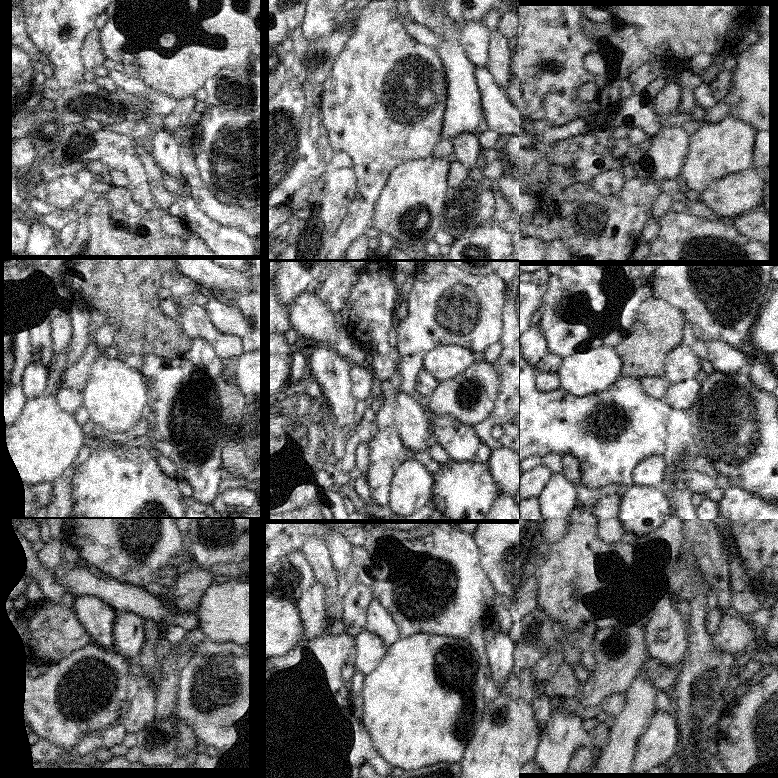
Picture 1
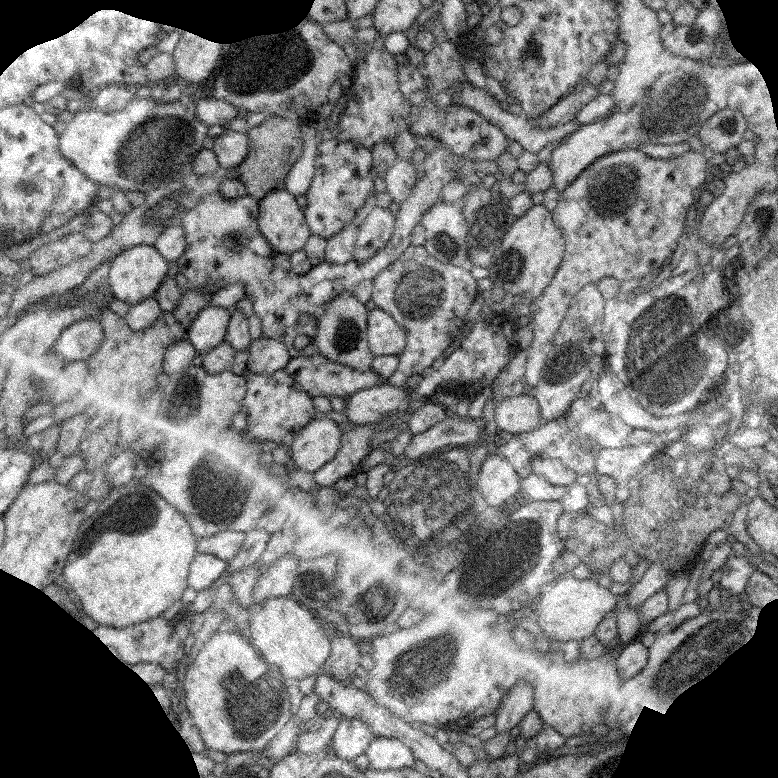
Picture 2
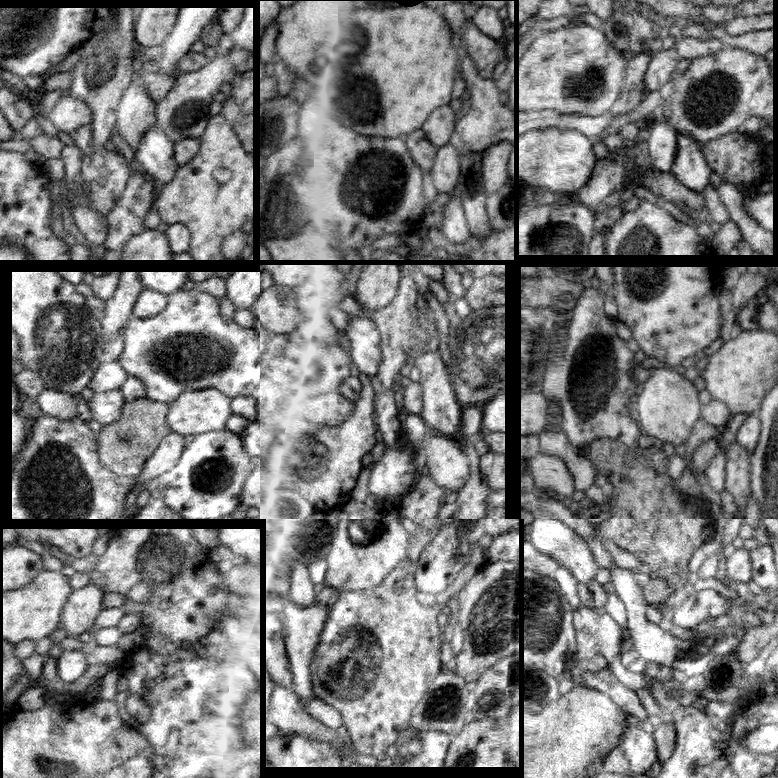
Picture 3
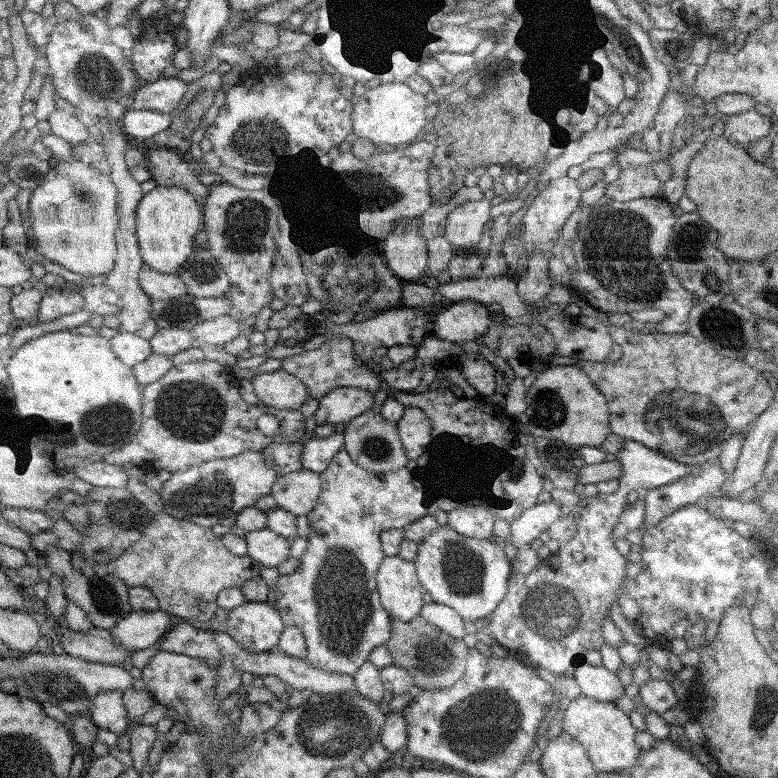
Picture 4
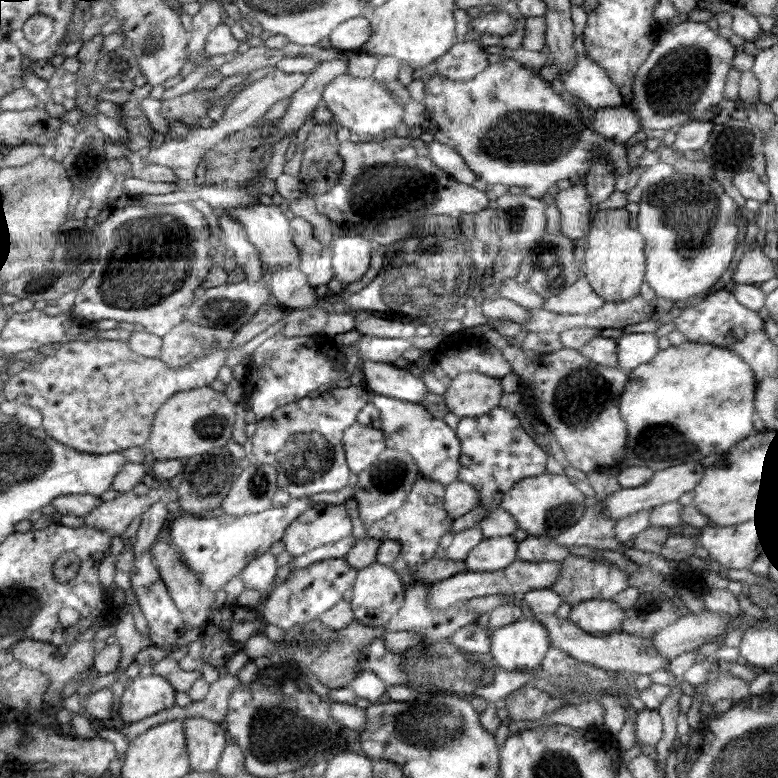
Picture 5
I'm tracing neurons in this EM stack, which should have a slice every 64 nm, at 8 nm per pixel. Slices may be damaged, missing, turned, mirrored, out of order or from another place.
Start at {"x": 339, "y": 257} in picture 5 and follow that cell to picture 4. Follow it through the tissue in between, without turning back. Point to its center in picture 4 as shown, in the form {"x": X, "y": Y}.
{"x": 406, "y": 256}

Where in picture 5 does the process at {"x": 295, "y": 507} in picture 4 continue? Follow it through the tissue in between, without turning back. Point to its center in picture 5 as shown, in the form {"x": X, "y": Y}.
{"x": 460, "y": 498}

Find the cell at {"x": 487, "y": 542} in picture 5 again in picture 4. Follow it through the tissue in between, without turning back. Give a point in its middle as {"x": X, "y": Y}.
{"x": 266, "y": 547}

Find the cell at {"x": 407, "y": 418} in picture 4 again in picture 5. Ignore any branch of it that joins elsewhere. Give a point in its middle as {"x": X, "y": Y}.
{"x": 362, "y": 445}

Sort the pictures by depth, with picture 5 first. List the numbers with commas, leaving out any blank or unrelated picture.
5, 2, 1, 3, 4

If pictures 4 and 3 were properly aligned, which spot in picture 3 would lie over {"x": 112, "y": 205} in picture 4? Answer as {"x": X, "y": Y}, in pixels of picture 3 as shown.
{"x": 582, "y": 107}

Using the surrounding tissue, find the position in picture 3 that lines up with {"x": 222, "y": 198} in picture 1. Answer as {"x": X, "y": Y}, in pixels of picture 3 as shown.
{"x": 553, "y": 584}

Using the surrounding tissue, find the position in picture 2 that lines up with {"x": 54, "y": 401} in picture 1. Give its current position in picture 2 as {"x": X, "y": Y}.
{"x": 602, "y": 661}

